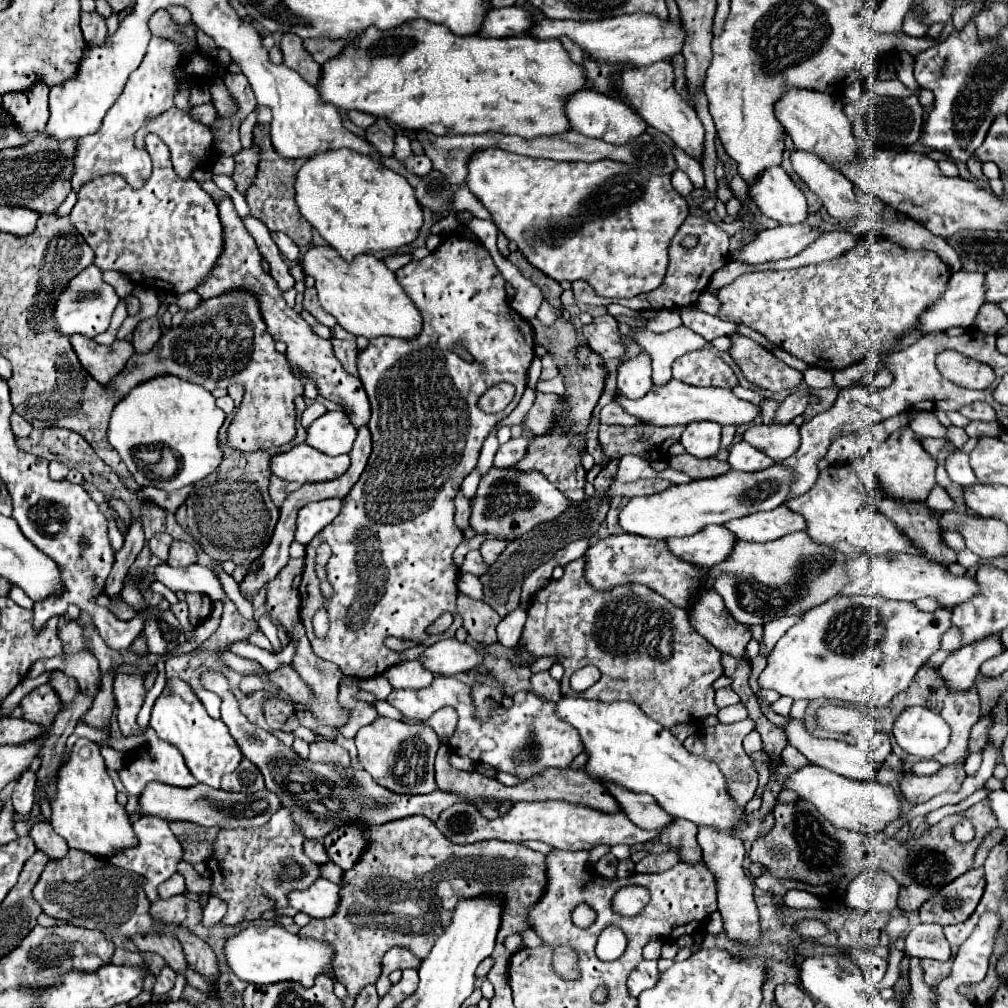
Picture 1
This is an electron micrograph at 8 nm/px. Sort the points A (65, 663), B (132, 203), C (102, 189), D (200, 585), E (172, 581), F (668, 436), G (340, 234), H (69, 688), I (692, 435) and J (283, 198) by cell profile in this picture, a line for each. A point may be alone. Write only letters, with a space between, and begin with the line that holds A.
A
B C
D E
F
G
H
I
J

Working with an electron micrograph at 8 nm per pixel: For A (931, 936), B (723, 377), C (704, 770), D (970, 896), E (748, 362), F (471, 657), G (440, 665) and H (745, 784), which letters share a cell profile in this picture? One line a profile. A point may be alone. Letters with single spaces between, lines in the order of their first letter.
A
B
C
D
E
F G
H

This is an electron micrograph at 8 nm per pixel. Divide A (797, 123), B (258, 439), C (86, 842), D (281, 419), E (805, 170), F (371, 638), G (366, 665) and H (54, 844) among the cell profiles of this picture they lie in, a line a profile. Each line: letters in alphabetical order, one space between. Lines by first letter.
A
B D
C
E
F G
H

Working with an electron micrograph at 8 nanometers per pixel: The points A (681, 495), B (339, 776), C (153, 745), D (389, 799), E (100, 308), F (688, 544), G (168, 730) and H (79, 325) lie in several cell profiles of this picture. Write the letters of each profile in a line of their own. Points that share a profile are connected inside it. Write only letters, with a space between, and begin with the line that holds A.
A
B D
C
E H
F
G

